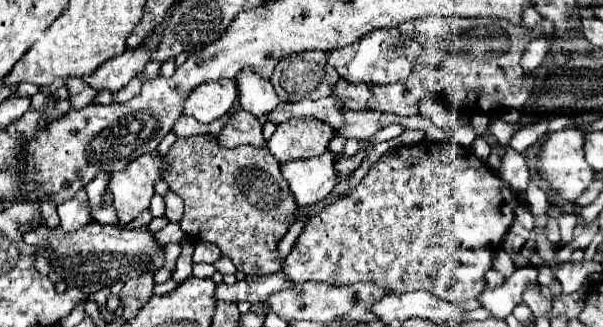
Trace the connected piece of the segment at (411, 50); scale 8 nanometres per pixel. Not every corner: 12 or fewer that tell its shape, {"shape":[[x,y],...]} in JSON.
{"shape":[[381,27],[329,53],[351,83],[405,81],[423,47]]}

